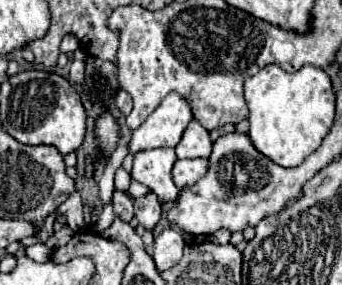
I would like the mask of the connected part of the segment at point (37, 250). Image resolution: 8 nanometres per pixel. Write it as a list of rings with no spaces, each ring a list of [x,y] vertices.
[[[32,244],[26,248],[26,256],[36,260],[36,262],[48,262],[50,260],[50,248],[46,248],[44,244]]]

